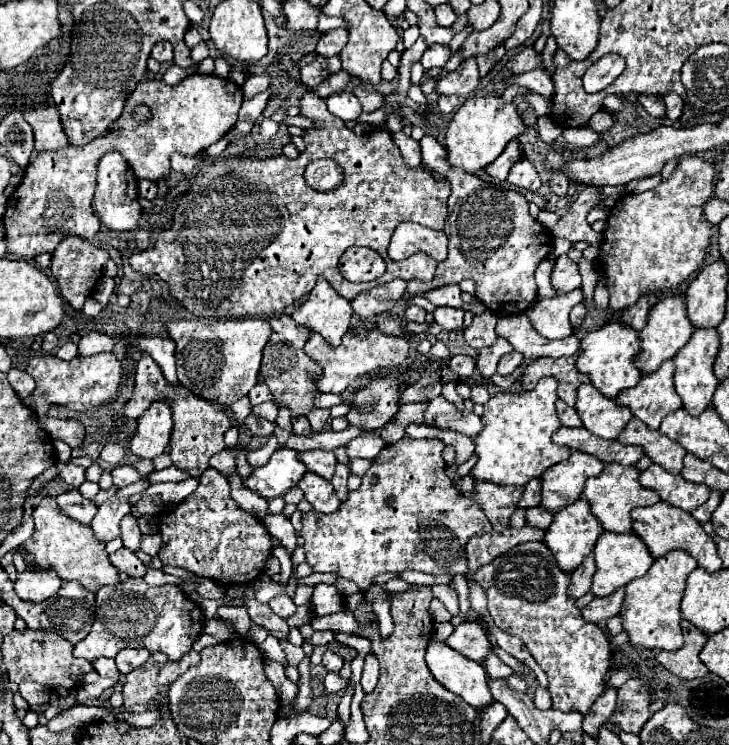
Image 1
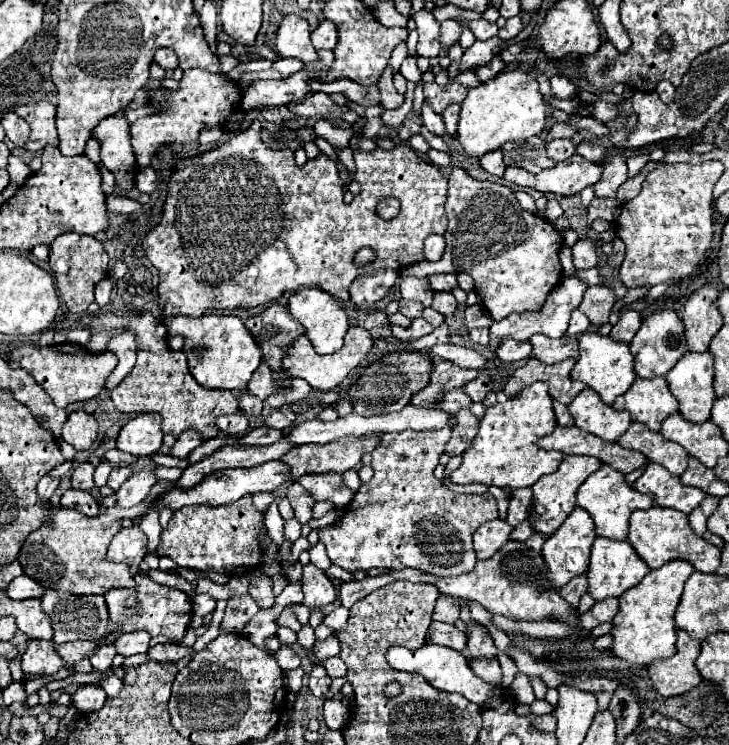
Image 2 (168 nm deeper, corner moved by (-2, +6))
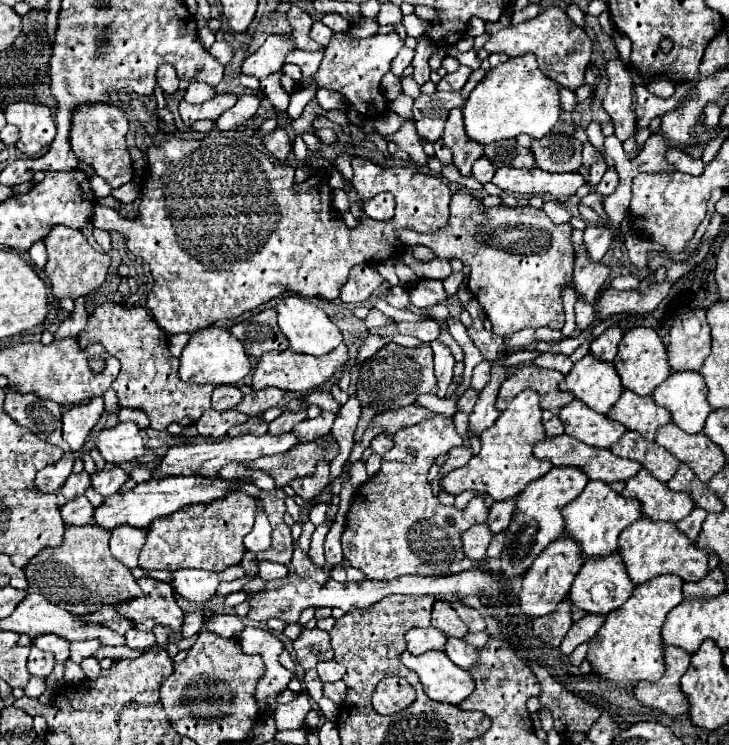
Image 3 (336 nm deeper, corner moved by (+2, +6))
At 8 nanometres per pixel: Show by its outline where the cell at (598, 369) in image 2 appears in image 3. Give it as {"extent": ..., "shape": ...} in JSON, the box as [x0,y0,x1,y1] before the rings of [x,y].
{"extent":[558,353,622,413],"shape":[[[592,353],[574,363],[572,371],[558,385],[562,391],[572,391],[580,401],[598,413],[608,413],[622,393],[620,377],[612,363],[606,363]]]}

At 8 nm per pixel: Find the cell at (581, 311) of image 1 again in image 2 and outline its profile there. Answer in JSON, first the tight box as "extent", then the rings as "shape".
{"extent":[580,285,616,325],"shape":[[[606,285],[588,287],[580,311],[586,313],[594,325],[604,325],[608,323],[608,315],[614,303],[616,303],[616,293],[610,287]]]}

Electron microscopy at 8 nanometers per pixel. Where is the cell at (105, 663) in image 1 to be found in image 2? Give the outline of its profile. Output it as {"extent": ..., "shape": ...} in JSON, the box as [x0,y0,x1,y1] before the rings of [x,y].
{"extent":[90,643,116,671],"shape":[[[100,643],[92,657],[90,657],[90,663],[96,671],[108,671],[112,667],[112,659],[116,655],[116,649],[114,649],[114,643]]]}

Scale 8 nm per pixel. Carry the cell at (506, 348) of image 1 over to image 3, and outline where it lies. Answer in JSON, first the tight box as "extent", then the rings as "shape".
{"extent":[570,229,608,303],"shape":[[[580,229],[572,231],[570,243],[576,249],[576,263],[574,263],[574,277],[572,277],[576,297],[586,303],[594,303],[598,291],[602,289],[604,281],[608,279],[608,267],[602,263],[588,261],[586,251],[582,247],[582,231]]]}

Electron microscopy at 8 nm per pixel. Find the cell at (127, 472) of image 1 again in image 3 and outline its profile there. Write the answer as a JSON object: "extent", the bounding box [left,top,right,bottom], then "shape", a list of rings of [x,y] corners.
{"extent":[92,467,130,497],"shape":[[[112,467],[112,469],[104,469],[104,471],[94,473],[94,475],[92,475],[92,487],[94,487],[100,495],[108,497],[108,495],[114,495],[114,493],[120,489],[120,485],[124,485],[128,479],[130,479],[130,477],[124,473],[124,469]]]}

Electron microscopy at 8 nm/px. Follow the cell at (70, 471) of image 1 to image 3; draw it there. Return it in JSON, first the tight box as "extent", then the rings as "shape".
{"extent":[62,471,90,499],"shape":[[[82,471],[82,473],[72,473],[72,475],[66,479],[64,487],[62,487],[62,495],[64,495],[66,499],[74,499],[74,497],[84,495],[88,487],[90,487],[90,475],[88,475],[86,471]]]}

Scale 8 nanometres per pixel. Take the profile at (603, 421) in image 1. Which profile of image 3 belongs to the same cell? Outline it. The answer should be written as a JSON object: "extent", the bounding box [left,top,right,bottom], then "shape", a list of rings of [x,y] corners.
{"extent":[558,401,626,447],"shape":[[[572,401],[564,405],[558,413],[564,423],[564,433],[580,439],[592,447],[612,447],[626,431],[622,423],[610,421],[606,415],[582,405],[582,401]]]}

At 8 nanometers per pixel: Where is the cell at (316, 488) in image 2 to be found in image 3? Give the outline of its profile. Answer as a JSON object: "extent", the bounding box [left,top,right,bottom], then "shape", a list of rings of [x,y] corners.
{"extent":[288,459,330,501],"shape":[[[322,459],[316,463],[316,473],[310,477],[300,477],[296,481],[290,481],[288,485],[304,499],[312,501],[316,495],[320,495],[330,483],[330,461]]]}

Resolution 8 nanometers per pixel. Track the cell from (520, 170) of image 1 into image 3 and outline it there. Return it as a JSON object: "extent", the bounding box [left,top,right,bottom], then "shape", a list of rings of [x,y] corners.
{"extent":[492,167,586,203],"shape":[[[500,167],[492,179],[504,191],[512,193],[550,193],[552,199],[564,203],[576,195],[576,191],[586,183],[582,173],[546,173],[538,167],[534,169],[514,169]]]}

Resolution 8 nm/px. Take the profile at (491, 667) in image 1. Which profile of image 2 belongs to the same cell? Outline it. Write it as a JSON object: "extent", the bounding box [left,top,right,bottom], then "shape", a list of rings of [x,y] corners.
{"extent":[466,623,496,657],"shape":[[[476,623],[468,627],[466,637],[468,637],[468,647],[466,647],[468,655],[472,657],[494,657],[496,655],[496,645],[482,625]]]}

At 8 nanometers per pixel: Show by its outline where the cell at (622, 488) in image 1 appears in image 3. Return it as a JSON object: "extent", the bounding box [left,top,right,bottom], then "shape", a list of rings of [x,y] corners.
{"extent":[564,481,642,557],"shape":[[[588,481],[586,489],[564,509],[566,533],[580,543],[584,557],[614,553],[618,545],[618,535],[638,517],[642,517],[642,507],[638,505],[638,501],[622,497],[604,481]]]}

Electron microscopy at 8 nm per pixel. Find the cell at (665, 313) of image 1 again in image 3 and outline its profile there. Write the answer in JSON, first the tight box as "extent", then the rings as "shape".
{"extent":[614,327,670,395],"shape":[[[634,327],[624,333],[618,345],[614,367],[618,369],[618,375],[622,377],[622,387],[638,395],[652,393],[670,375],[670,363],[666,361],[666,345],[660,339],[660,335],[650,327]]]}

